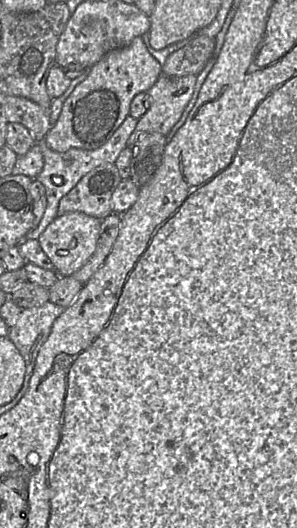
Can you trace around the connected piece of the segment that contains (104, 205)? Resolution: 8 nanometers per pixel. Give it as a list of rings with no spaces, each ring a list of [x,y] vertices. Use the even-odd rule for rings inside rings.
[[[115,163],[100,165],[61,198],[58,216],[82,212],[103,220],[113,213],[112,196],[122,180]]]

